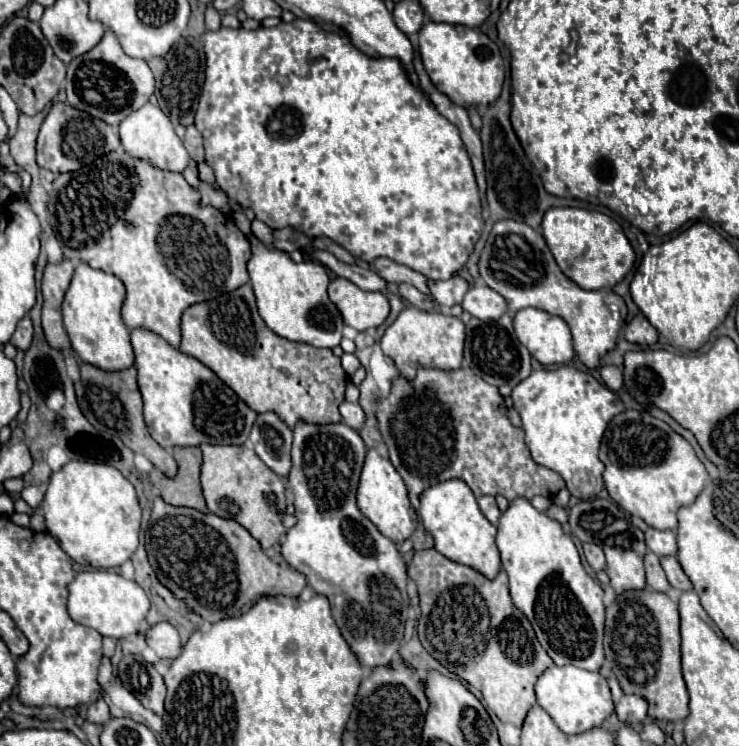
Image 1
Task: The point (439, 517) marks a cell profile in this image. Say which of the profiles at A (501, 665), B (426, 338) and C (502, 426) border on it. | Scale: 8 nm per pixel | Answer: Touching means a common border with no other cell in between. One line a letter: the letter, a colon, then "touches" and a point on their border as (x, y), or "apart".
A: touches (466, 565)
B: apart
C: touches (451, 479)

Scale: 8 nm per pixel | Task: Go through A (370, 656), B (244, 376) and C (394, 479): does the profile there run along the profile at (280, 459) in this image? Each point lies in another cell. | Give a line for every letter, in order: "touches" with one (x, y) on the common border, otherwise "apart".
A: touches (291, 457)
B: touches (278, 417)
C: apart

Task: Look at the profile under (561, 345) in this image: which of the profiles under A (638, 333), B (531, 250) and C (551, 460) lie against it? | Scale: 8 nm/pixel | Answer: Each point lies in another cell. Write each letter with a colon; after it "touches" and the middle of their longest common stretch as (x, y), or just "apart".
A: apart
B: touches (554, 315)
C: touches (553, 366)

